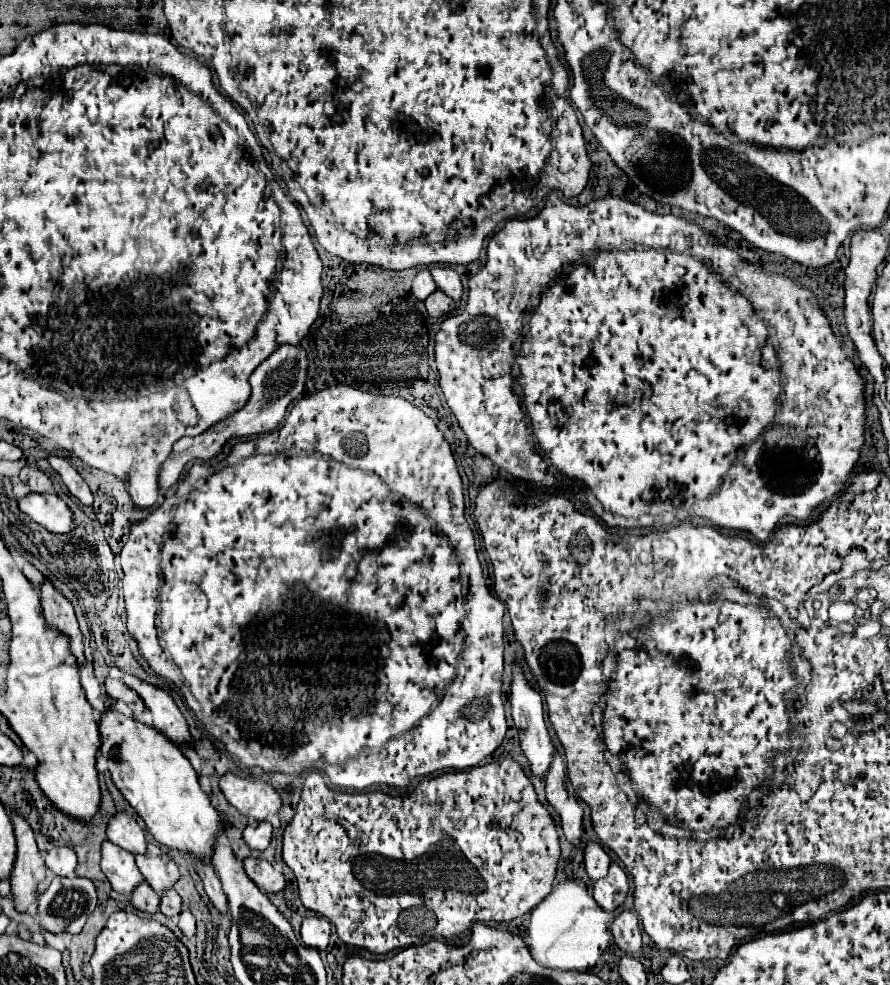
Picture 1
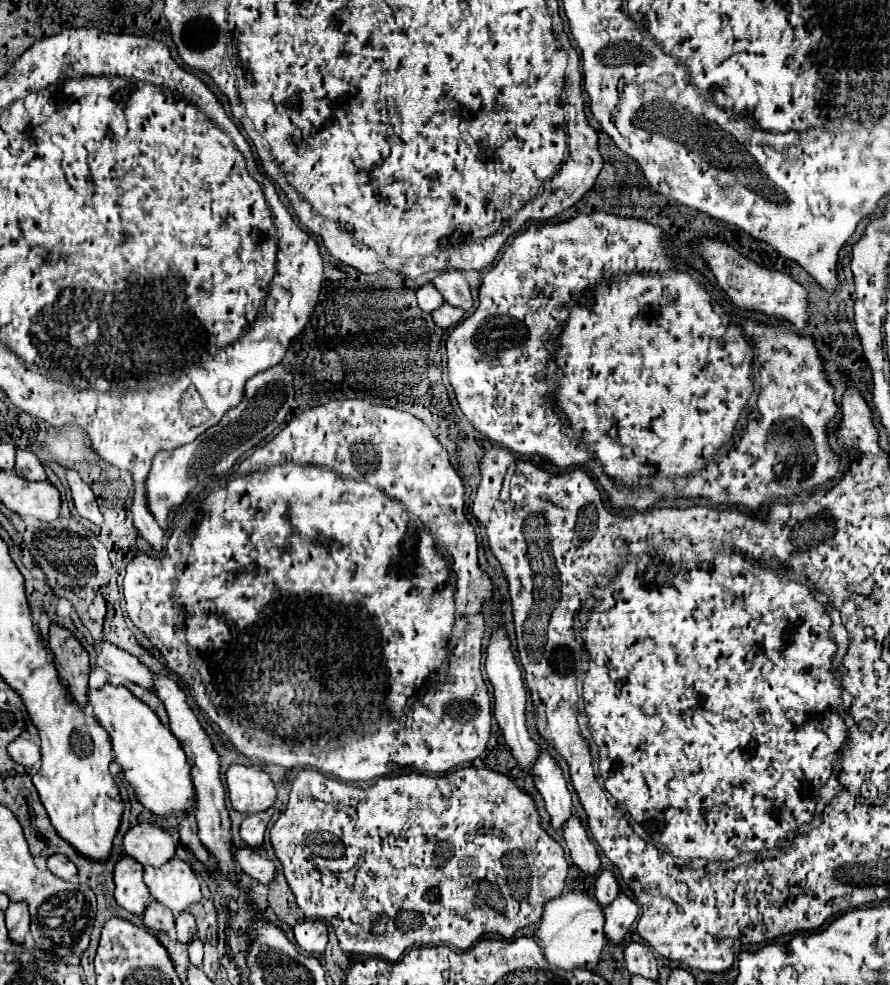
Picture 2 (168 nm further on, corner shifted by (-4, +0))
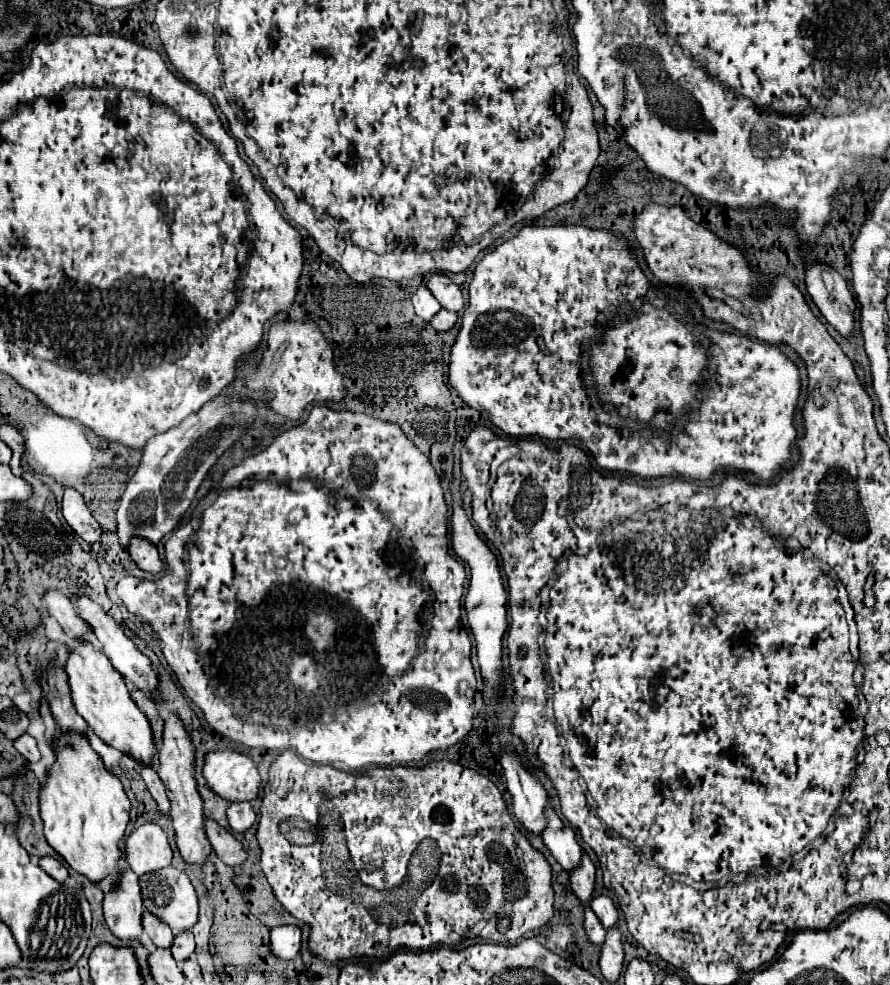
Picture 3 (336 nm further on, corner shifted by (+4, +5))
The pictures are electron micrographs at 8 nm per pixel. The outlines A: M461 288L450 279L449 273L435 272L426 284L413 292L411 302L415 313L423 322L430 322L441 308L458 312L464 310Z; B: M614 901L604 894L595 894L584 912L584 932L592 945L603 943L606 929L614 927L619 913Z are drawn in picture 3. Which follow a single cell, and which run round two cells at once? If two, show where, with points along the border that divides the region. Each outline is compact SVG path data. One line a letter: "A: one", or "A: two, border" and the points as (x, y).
A: two, border (426, 284), (426, 288), (442, 307)
B: two, border (586, 905), (593, 911), (605, 929)

